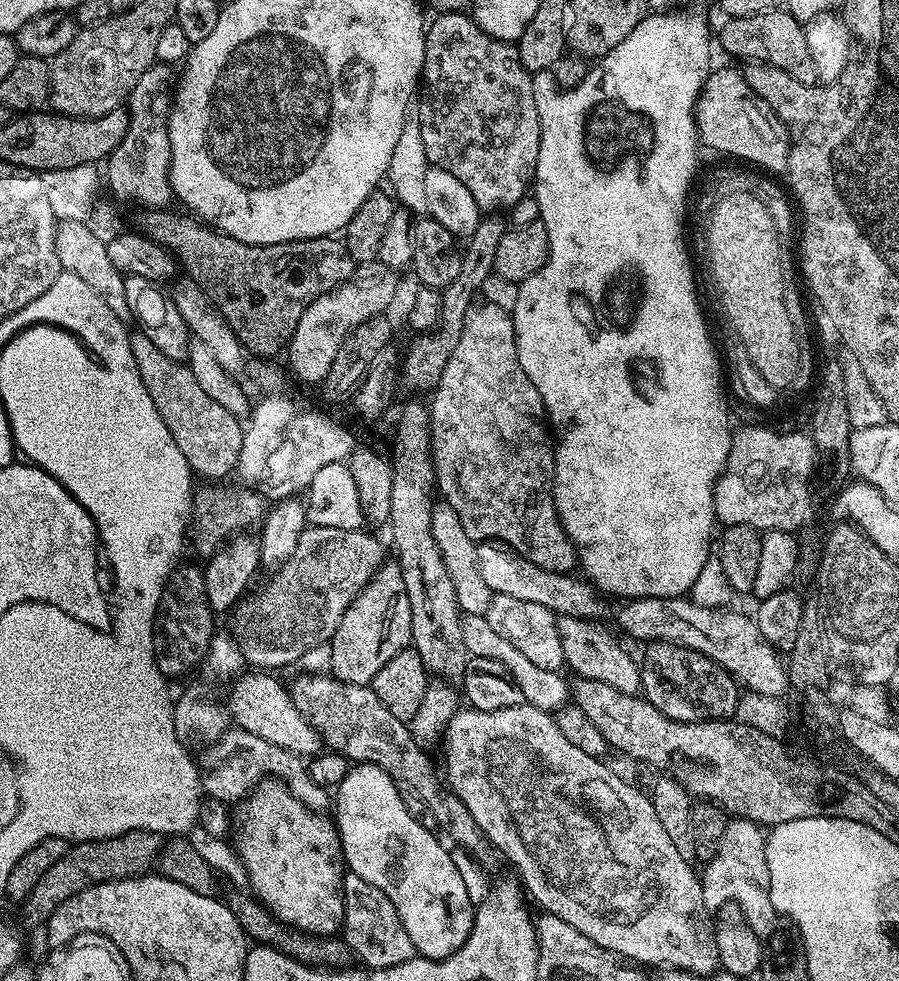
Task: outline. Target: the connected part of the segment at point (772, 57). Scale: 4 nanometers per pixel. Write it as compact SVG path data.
M787 10L733 16L723 21L724 29L718 36L718 44L732 56L741 56L756 64L769 64L786 70L795 80L812 82L816 80L816 68L810 58L810 46L806 46L805 25L795 20Z

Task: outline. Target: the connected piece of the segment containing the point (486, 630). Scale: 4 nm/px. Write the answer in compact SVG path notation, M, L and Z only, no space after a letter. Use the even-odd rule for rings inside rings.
M461 615L460 625L462 626L462 648L468 651L469 657L477 656L478 658L491 658L494 662L502 662L506 666L508 676L513 682L515 691L522 695L523 703L534 706L543 712L555 713L559 708L563 708L569 703L568 684L560 677L561 673L554 669L543 669L537 664L530 662L510 638L498 634L490 627L490 622L484 616L467 616Z

